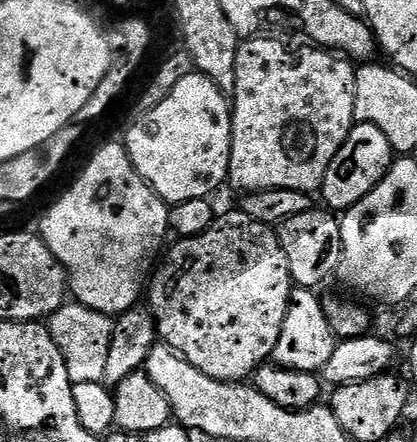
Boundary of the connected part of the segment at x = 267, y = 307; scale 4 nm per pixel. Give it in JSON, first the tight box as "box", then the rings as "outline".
{"box":[146,210,294,384],"outline":[[[233,210],[225,216],[217,215],[202,234],[175,242],[172,249],[167,249],[168,257],[167,252],[163,257],[164,265],[155,269],[146,292],[157,337],[209,378],[227,384],[247,381],[257,368],[272,360],[294,287],[279,235],[269,225],[254,222],[245,212]]]}

